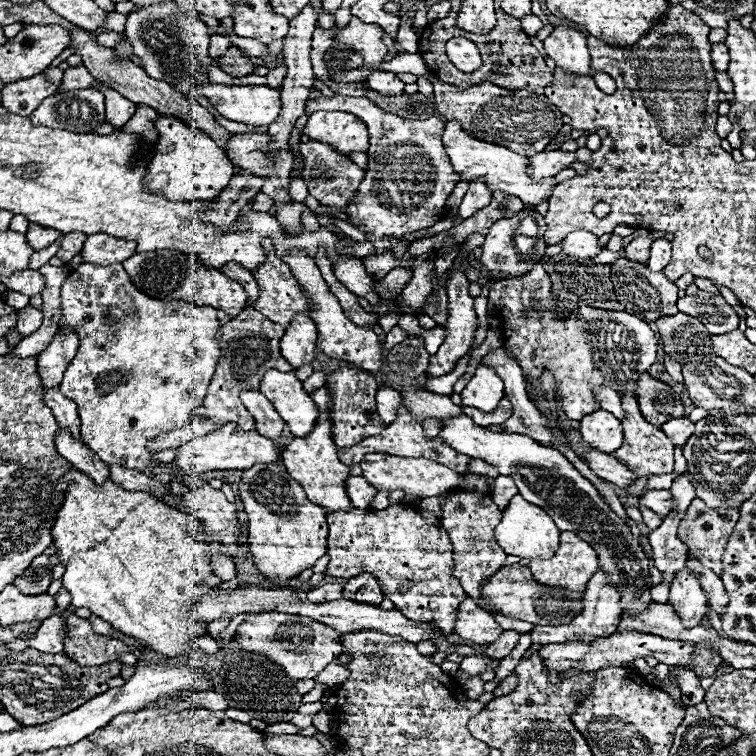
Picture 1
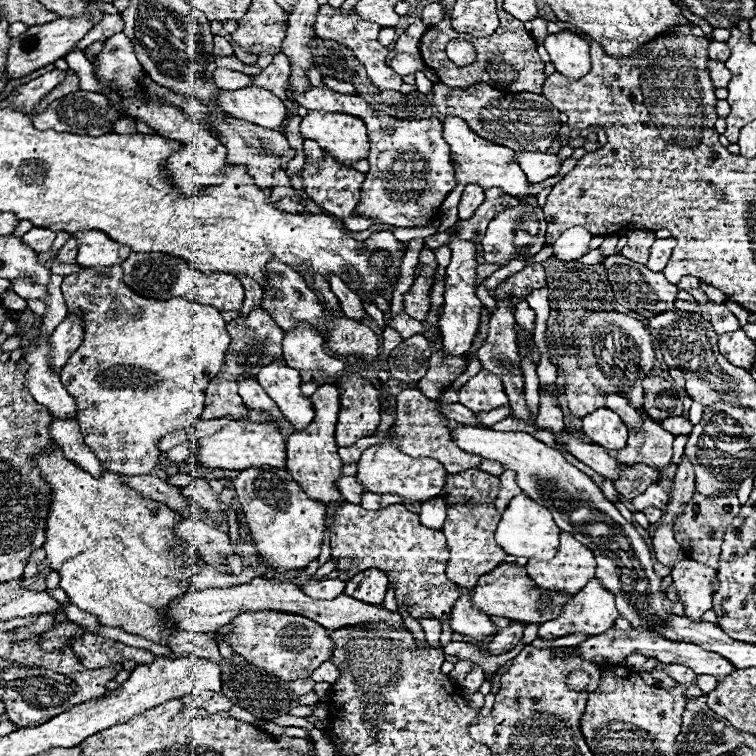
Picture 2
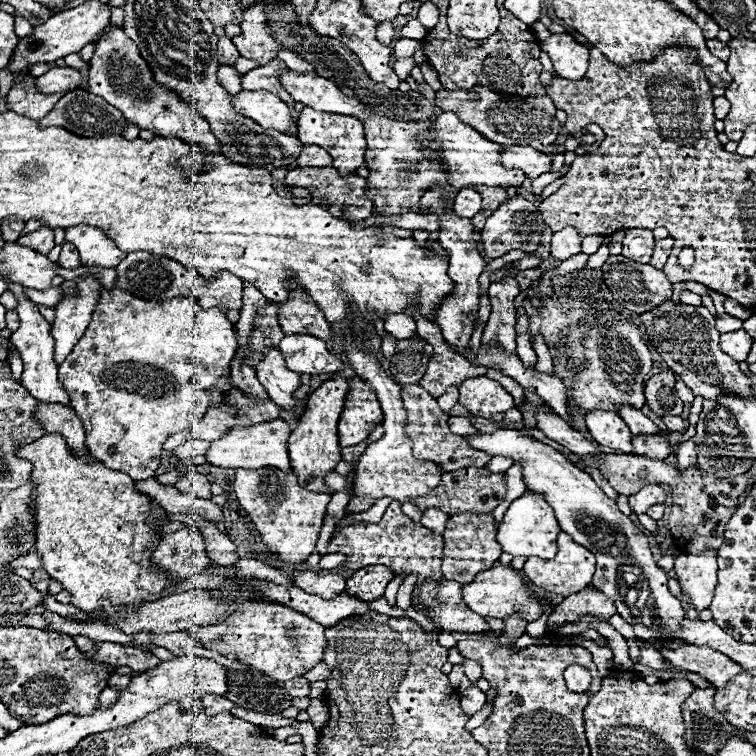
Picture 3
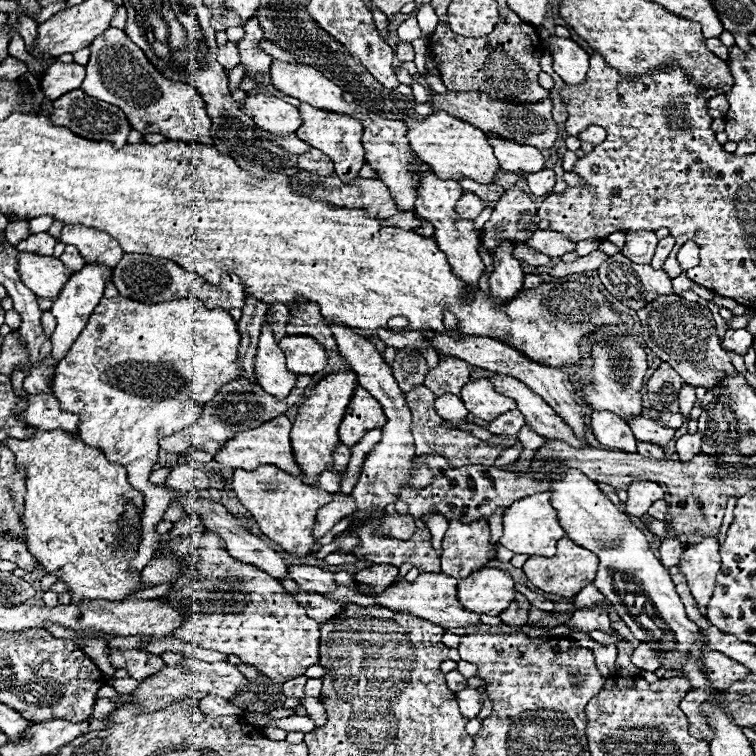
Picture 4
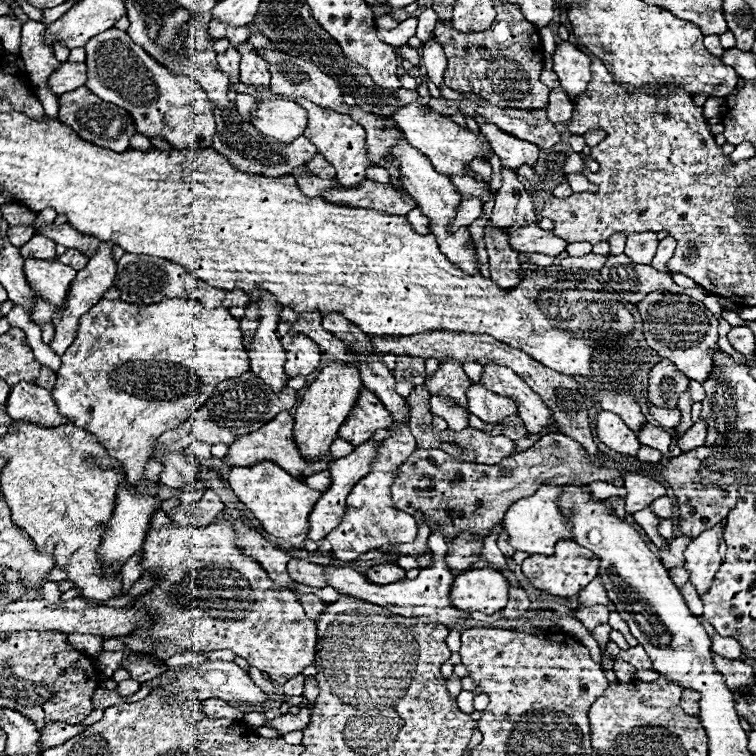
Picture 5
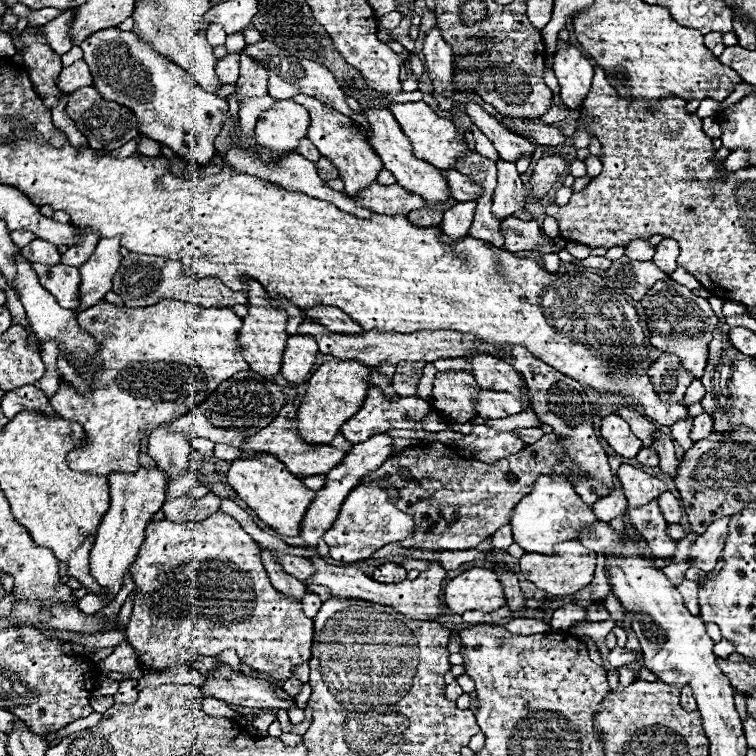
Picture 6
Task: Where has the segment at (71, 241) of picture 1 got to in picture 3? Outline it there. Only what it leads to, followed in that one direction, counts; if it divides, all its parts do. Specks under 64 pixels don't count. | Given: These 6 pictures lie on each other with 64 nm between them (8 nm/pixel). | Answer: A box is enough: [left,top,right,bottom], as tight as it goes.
[58,244,82,270]

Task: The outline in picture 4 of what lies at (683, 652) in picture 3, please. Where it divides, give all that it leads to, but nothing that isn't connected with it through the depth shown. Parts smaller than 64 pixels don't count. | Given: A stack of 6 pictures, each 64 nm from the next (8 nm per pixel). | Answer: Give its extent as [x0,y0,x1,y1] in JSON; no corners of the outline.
[704,648,748,690]

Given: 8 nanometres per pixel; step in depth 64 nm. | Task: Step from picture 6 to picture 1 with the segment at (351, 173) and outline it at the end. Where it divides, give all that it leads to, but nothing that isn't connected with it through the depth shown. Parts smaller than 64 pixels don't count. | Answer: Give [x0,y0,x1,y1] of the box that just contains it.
[302,112,368,156]

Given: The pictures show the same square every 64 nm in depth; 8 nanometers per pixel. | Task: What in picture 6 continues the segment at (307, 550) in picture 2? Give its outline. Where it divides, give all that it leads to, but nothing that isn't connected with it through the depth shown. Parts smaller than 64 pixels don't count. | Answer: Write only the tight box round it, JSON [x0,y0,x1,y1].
[226,454,314,536]

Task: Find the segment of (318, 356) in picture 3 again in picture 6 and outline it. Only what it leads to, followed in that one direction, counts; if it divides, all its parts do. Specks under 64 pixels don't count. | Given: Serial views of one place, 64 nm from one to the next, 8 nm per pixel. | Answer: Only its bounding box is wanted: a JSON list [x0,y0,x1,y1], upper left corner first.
[282,336,318,388]

